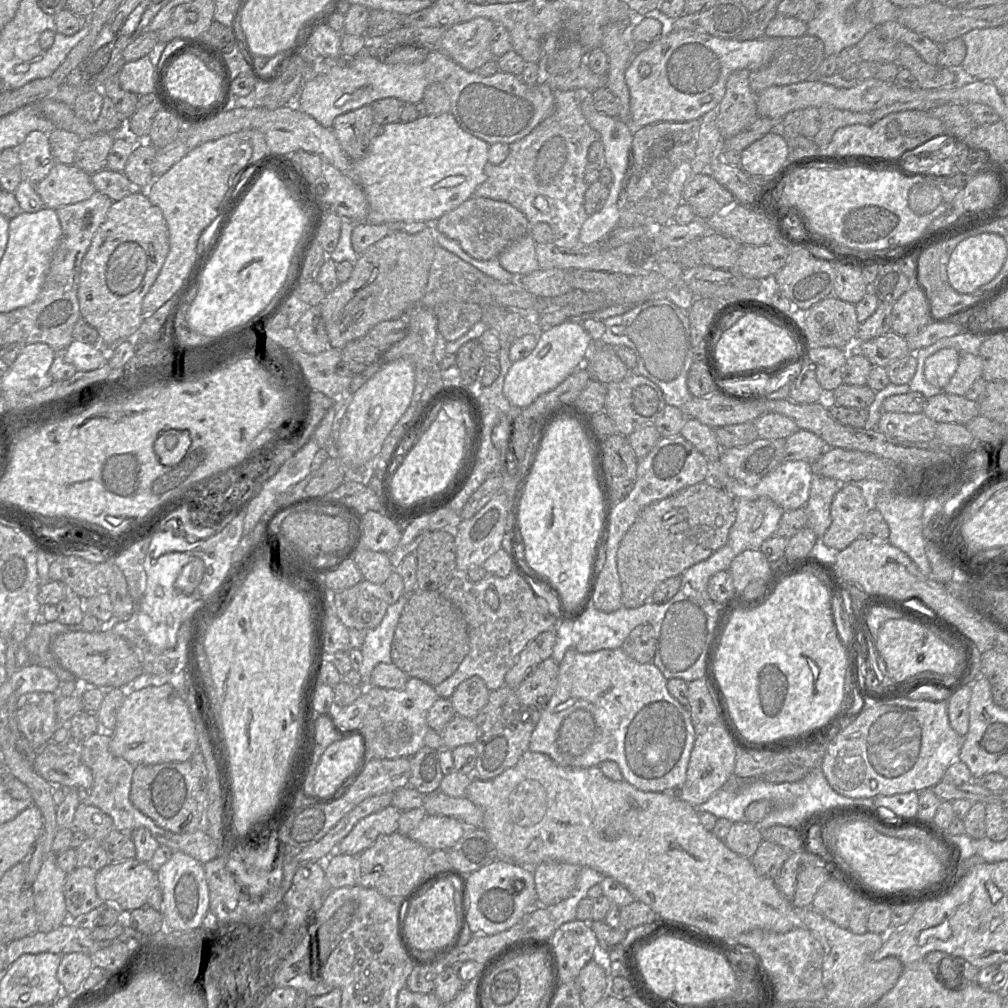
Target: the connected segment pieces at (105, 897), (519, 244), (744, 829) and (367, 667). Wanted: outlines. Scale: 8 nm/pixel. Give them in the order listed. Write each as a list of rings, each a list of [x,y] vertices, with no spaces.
[[[131,858],[103,867],[96,873],[95,886],[104,903],[117,904],[123,911],[131,912],[147,903],[149,893],[157,886],[157,876],[149,864]]]
[[[530,233],[510,244],[499,256],[501,266],[515,276],[522,277],[537,270],[536,242]]]
[[[743,820],[732,824],[723,841],[733,852],[751,859],[762,842],[762,834],[756,823]]]
[[[404,593],[395,603],[388,606],[380,624],[367,630],[363,645],[360,648],[362,664],[358,670],[363,687],[372,686],[370,685],[370,675],[377,664],[392,663],[393,635],[407,599],[408,595]]]

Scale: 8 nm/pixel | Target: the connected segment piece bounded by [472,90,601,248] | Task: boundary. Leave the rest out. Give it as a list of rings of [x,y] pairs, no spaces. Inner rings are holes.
[[[554,90],[554,111],[527,136],[510,144],[509,154],[501,164],[486,163],[486,180],[477,187],[472,196],[509,203],[524,214],[531,227],[537,223],[548,223],[554,233],[553,243],[564,248],[582,245],[579,240],[580,230],[589,217],[585,211],[585,192],[589,185],[584,180],[588,149],[593,142],[601,139],[600,134],[588,124],[582,113],[581,102],[584,93],[591,92]]]

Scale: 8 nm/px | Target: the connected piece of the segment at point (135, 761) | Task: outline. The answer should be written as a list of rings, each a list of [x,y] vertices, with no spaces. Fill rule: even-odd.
[[[172,685],[148,686],[126,696],[111,733],[110,752],[133,765],[184,762],[198,746],[196,726],[186,702]]]

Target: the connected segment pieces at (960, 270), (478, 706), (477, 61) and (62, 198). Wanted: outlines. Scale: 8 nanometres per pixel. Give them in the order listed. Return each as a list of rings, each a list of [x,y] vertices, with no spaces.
[[[983,233],[960,242],[947,264],[947,276],[951,287],[960,294],[971,294],[990,282],[1001,270],[1007,257],[1007,245],[1002,236],[996,233]]]
[[[473,676],[460,683],[450,697],[456,715],[474,719],[486,705],[490,690],[484,681]]]
[[[474,18],[447,29],[436,48],[467,71],[476,71],[494,58],[490,39],[496,24],[488,18]]]
[[[56,163],[35,188],[44,206],[51,209],[84,201],[96,191],[91,182],[91,174],[74,164],[60,163]]]

